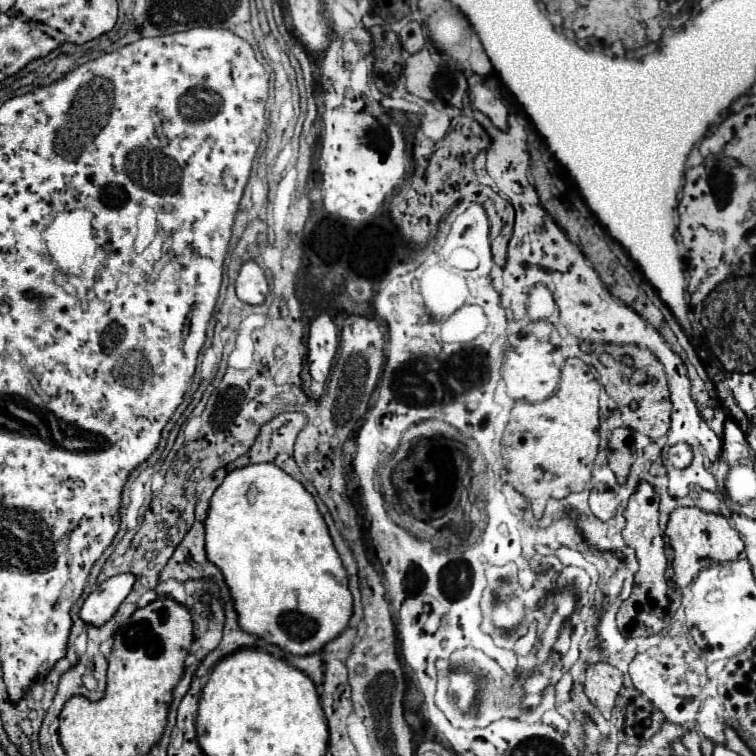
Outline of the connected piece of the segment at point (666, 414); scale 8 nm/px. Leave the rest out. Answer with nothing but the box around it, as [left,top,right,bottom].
[592,345,670,439]

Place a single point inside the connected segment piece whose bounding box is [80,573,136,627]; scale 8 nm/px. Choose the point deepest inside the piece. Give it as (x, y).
(101, 604)

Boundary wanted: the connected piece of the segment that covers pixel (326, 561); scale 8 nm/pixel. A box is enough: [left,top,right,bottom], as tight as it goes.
[204,463,354,655]

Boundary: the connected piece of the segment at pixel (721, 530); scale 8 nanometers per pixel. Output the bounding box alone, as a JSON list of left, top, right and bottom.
[666,507,744,585]

